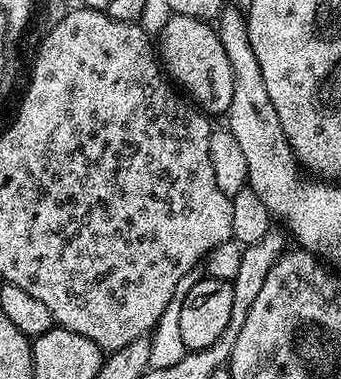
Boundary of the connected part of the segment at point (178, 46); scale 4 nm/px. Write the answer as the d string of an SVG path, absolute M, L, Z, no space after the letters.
M176 17L168 19L163 30L157 34L157 56L168 78L202 112L208 115L226 114L229 102L233 100L233 71L225 47L221 47L216 26L198 21L196 17Z

